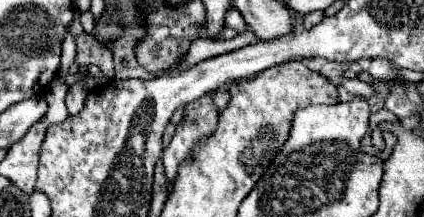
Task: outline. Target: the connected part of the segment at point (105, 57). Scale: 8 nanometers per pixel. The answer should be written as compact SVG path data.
M83 32L77 36L77 64L87 66L87 64L95 64L101 68L101 72L113 80L113 58L111 58L111 50L103 44L99 44L91 34Z

